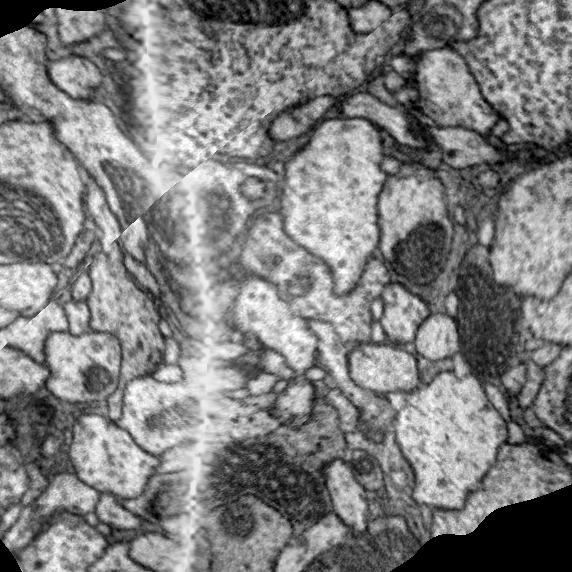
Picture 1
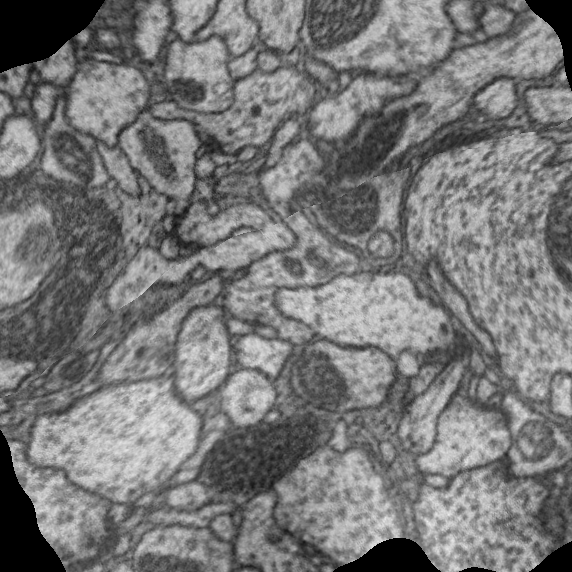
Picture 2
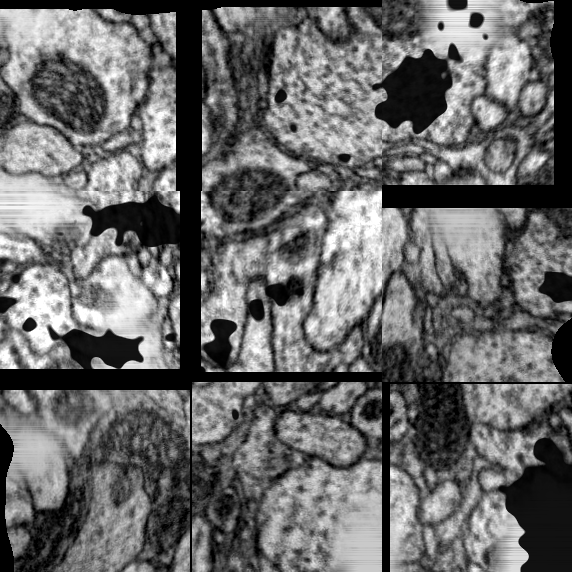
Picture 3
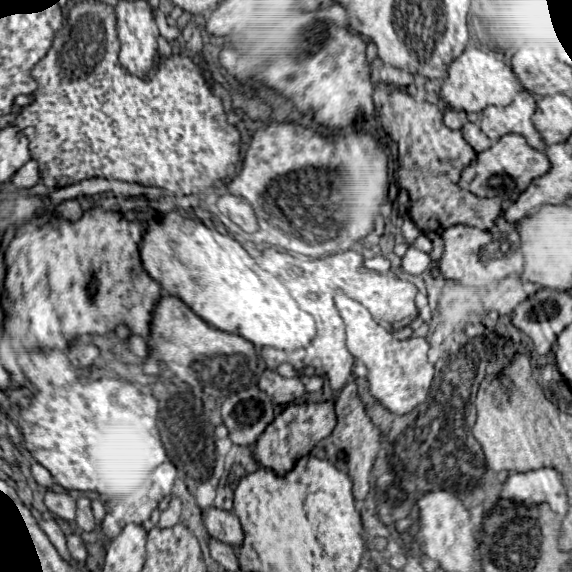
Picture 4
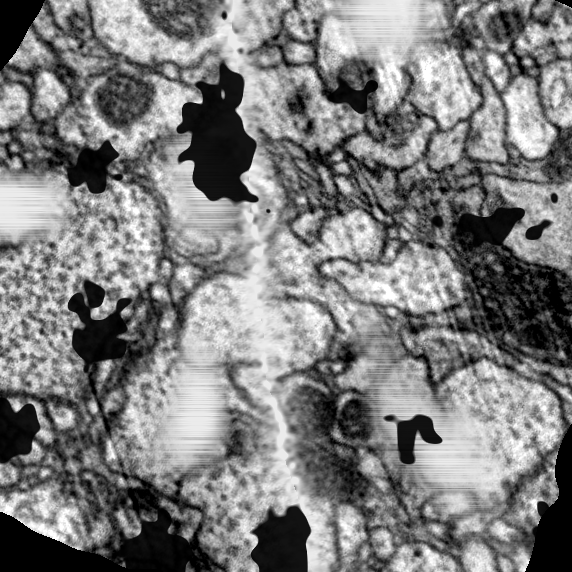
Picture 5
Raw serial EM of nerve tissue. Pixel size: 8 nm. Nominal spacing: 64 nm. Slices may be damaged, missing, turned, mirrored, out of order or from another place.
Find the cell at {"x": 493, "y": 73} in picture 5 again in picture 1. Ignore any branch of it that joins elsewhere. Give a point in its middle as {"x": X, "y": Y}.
{"x": 110, "y": 511}

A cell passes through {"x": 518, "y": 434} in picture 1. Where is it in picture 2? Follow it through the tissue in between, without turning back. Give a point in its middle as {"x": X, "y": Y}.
{"x": 116, "y": 514}

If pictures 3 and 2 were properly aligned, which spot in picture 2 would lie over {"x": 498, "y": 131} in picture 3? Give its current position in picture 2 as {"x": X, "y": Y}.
{"x": 549, "y": 422}

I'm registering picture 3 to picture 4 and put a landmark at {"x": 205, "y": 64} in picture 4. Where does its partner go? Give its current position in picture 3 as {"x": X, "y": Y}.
{"x": 264, "y": 50}

